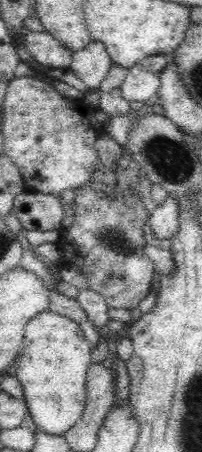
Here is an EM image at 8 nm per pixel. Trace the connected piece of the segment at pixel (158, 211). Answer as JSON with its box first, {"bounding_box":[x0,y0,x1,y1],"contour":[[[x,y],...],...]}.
{"bounding_box":[147,194,178,241],"contour":[[[169,194],[165,201],[154,209],[152,215],[147,219],[151,227],[151,235],[158,241],[172,239],[177,232],[178,224],[178,198]]]}

